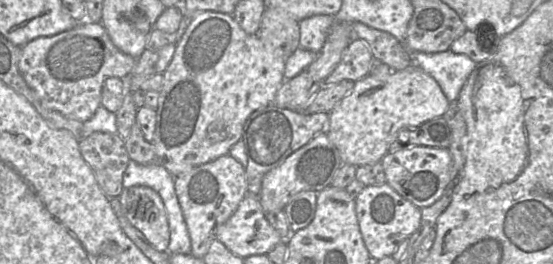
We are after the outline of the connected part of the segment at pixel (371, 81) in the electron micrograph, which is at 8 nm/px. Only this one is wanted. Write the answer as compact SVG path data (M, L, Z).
M411 64L404 70L392 71L384 76L365 76L354 82L352 91L329 113L329 121L324 132L337 147L344 164L362 166L380 162L391 150L400 130L419 126L434 118L442 117L451 103L436 80L420 67Z

